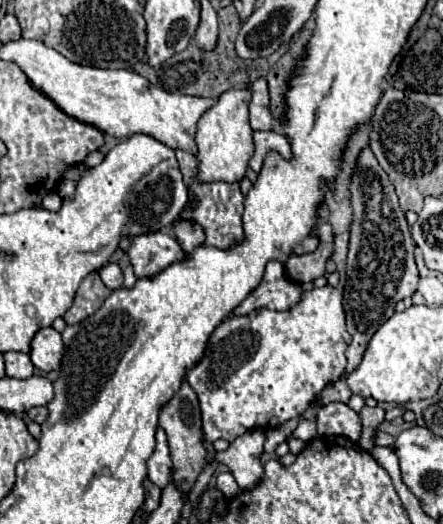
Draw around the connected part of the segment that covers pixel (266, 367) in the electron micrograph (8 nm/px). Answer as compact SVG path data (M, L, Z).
M312 288L302 294L302 300L284 312L274 312L268 308L254 310L248 316L226 318L208 340L204 356L186 372L188 384L198 394L202 432L206 442L216 442L224 438L228 442L236 440L248 430L270 430L282 426L286 420L302 414L316 396L332 382L340 378L346 366L346 348L352 336L346 330L342 294L336 288Z

